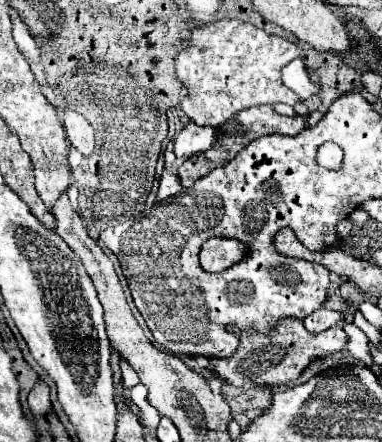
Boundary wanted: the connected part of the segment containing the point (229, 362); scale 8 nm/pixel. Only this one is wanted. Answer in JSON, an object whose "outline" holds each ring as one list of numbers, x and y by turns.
{"outline":[[286,318,276,326,276,330,270,336,256,334,256,332,242,334,242,342,234,356,210,358,210,360,212,360,212,370,218,376,222,376,224,380,228,380,228,384,232,384,232,386,244,386,246,382,252,382,256,386,262,386,262,384,278,386,278,384,296,380,300,376,300,372,314,358,344,350,346,344,348,344,348,338,346,338,344,330,340,330,340,328,328,328,326,332,310,334,304,330,304,324,300,320]]}

